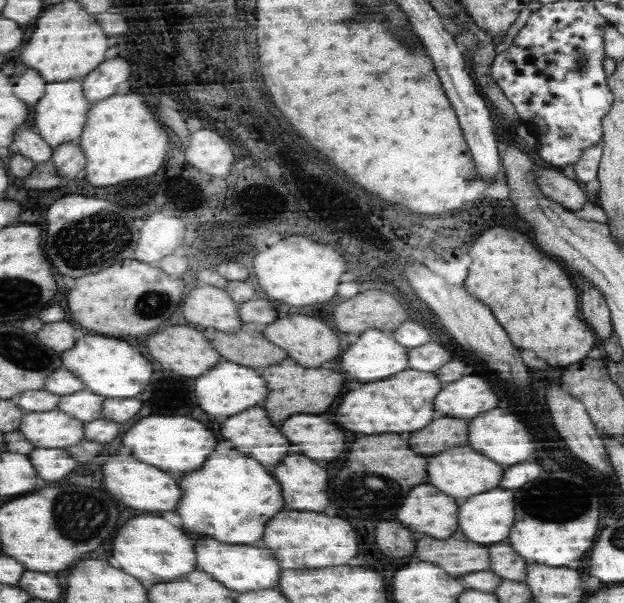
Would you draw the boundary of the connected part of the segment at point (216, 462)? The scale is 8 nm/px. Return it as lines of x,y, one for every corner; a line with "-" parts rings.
238,450
226,452
226,456
214,454
202,470
186,474
180,482
186,486
186,502
182,502
182,510
176,510
182,518
182,526
190,532
218,538
220,542
260,542
266,522
270,522
284,506
278,480
260,462

